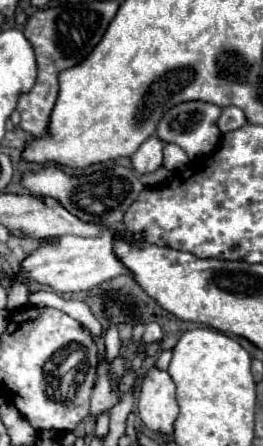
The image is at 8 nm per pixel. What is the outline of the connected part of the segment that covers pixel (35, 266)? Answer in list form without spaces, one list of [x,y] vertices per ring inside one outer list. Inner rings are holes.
[[[116,228],[104,230],[100,236],[82,238],[82,236],[62,236],[56,242],[42,242],[38,250],[34,250],[24,262],[22,270],[34,282],[52,286],[58,292],[80,292],[92,290],[94,286],[116,278],[120,274],[132,274],[124,262],[114,254]]]

